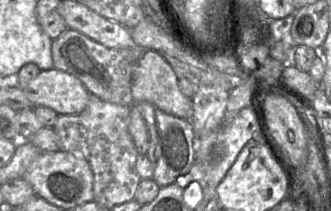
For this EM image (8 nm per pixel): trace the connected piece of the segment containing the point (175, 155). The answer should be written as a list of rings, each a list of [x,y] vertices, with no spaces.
[[[148,102],[134,103],[139,109],[148,129],[149,146],[146,156],[154,166],[153,180],[164,187],[186,174],[195,163],[193,148],[194,130],[190,120],[167,114]]]

